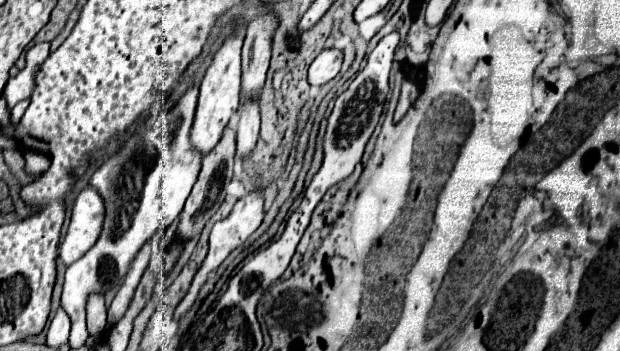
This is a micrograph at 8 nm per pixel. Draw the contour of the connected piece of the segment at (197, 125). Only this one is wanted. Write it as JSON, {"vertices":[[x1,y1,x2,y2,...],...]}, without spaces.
{"vertices":[[238,30,234,36,230,36,224,42,224,46,216,52,212,66,208,68,208,72,202,80,196,116,194,116,194,124,192,124,192,132,190,132,190,142,202,156,212,152,212,148,220,142,220,136,230,122,230,116,240,106,240,48,242,48,242,40,244,40,242,30]]}

